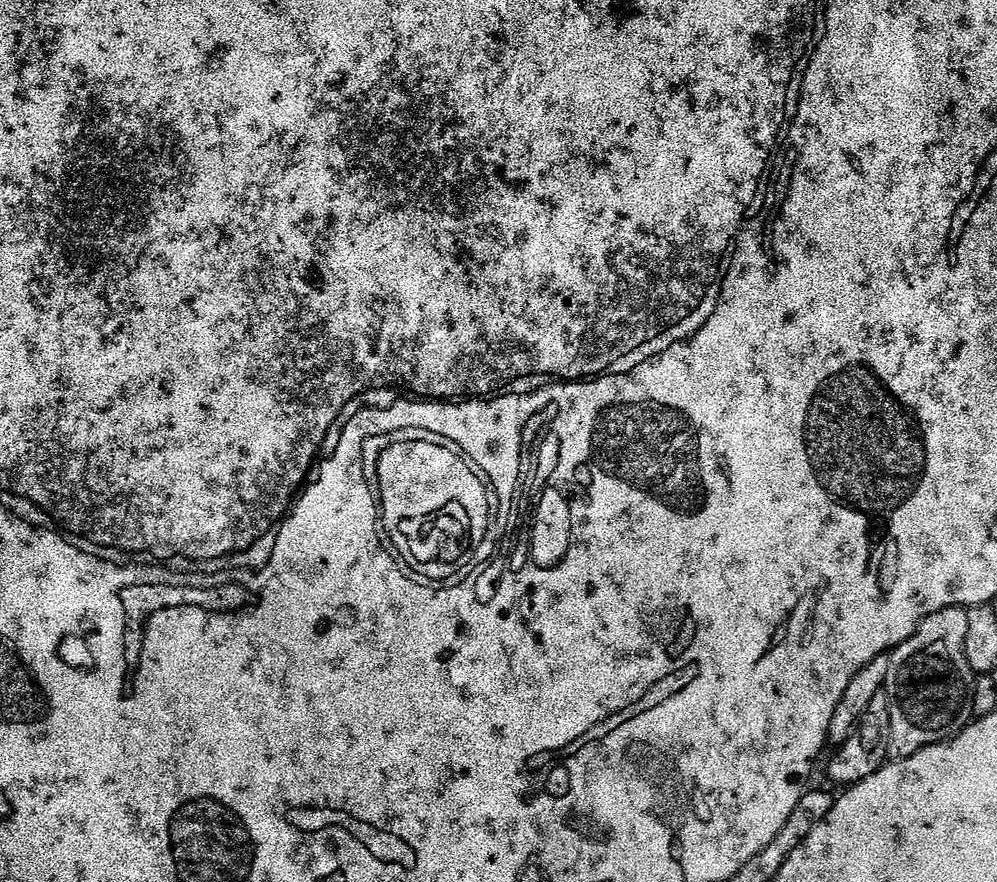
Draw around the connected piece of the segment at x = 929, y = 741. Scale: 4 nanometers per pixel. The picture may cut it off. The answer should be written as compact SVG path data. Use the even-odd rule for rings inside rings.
M947 608L930 614L916 633L892 653L886 695L890 701L888 760L899 762L926 746L950 740L973 723L977 673L966 662L967 608Z

